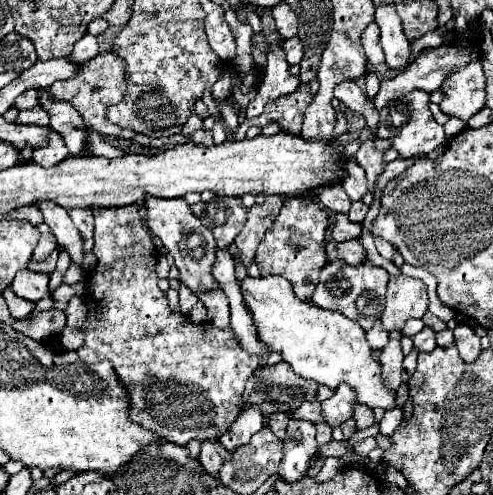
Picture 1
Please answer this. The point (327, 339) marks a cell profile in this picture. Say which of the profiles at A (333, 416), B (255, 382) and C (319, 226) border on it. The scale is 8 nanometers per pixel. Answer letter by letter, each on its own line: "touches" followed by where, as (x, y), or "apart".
A: touches (351, 389)
B: touches (298, 374)
C: touches (290, 285)

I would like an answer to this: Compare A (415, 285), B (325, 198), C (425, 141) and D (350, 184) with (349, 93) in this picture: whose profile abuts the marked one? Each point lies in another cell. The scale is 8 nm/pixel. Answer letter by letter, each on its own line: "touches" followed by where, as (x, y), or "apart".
A: apart
B: apart
C: touches (378, 122)
D: apart

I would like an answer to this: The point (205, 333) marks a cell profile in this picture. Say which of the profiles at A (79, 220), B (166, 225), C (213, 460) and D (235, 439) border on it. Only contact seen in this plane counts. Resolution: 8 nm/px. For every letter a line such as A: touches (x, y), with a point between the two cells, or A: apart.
A: touches (93, 227)
B: touches (149, 228)
C: touches (209, 439)
D: touches (230, 424)

